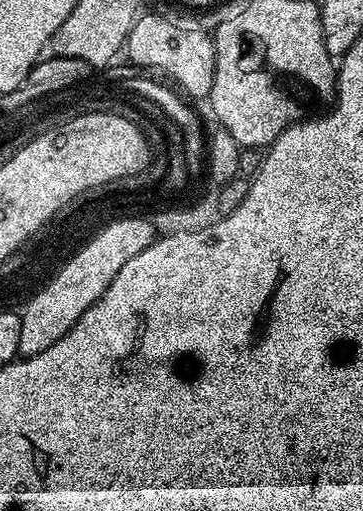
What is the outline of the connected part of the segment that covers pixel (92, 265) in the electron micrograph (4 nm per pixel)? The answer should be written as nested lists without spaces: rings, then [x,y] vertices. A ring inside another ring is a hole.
[[[144,218],[125,227],[111,227],[105,234],[98,235],[85,251],[81,251],[73,259],[69,267],[62,270],[61,279],[57,279],[57,283],[53,283],[53,287],[49,287],[45,295],[38,295],[33,291],[28,296],[29,304],[25,311],[20,312],[18,356],[38,355],[43,353],[43,349],[55,345],[55,341],[59,341],[77,324],[82,313],[99,297],[103,297],[107,285],[115,281],[115,273],[119,273],[119,269],[123,269],[123,265],[127,265],[127,261],[131,261],[135,253],[143,253],[143,249],[147,249],[154,238],[152,222]]]

